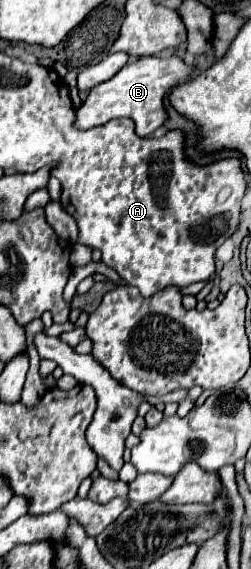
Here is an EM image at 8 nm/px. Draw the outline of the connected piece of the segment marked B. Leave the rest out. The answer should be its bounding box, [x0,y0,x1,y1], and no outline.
[74,55,196,137]

